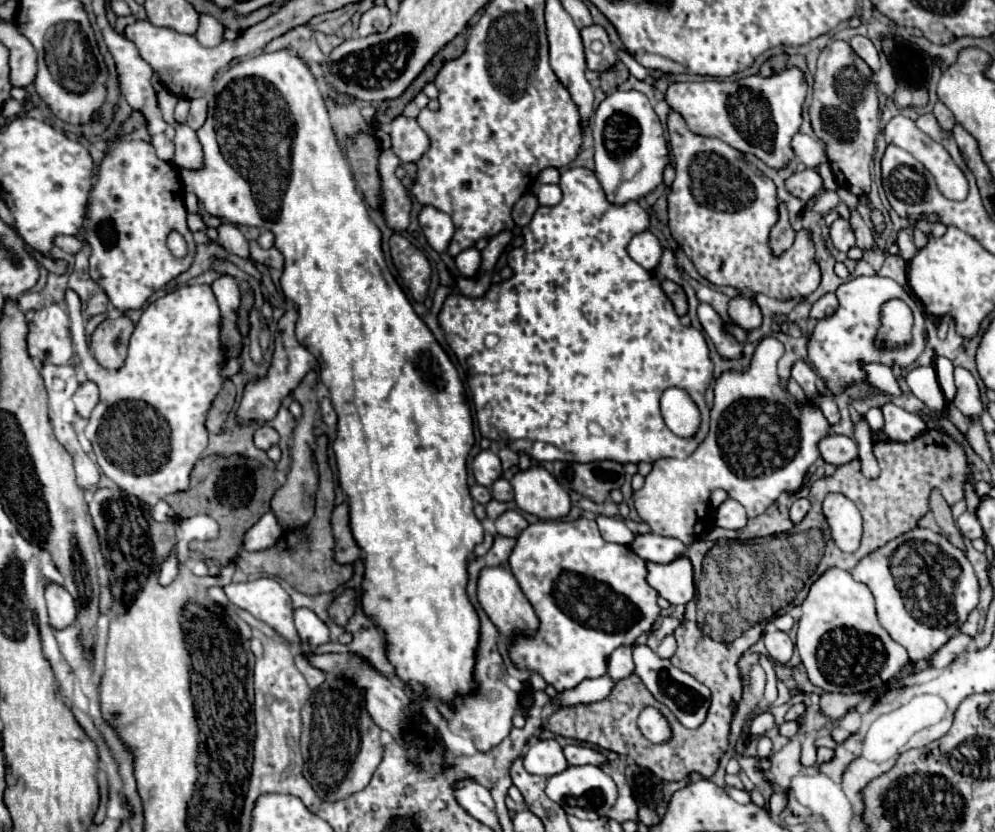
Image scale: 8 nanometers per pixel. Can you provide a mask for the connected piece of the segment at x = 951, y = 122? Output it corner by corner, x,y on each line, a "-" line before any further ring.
937,101
933,105
933,115
935,115
935,119
937,119
937,123
941,125
943,131
951,131
955,127
955,117
951,115
951,111
941,101

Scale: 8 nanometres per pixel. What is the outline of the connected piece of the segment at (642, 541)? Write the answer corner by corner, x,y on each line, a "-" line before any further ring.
655,533
649,535
637,535
637,539
631,543
631,549
645,561
651,563
673,563
675,559
681,559
687,551
687,547
671,537
661,537

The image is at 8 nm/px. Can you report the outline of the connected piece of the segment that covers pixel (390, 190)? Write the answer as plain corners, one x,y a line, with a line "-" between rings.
387,149
381,153
379,159
379,175
381,175
381,189
383,189
383,215
387,225
393,231
405,231
409,225
411,213
411,197
403,183
395,177
395,169
399,167
399,157

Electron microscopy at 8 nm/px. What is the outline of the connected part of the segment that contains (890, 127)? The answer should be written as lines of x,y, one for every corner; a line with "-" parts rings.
903,115
893,117
887,123
887,127
885,127
885,141
887,143
893,143
893,145
897,145
897,147
901,147
905,151
909,151
917,161
921,161
931,171
931,175
935,177
935,181
939,183
939,191
941,191
943,197
955,199
955,201
963,201
967,197
969,187
967,187
967,179
963,177
961,169
953,163
953,159
949,157
949,153
939,143
935,143
929,135
925,135
923,131
919,131
917,125
911,119
907,119

